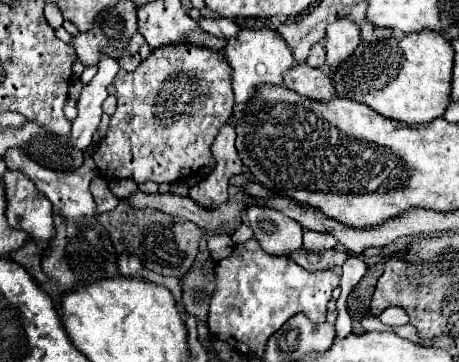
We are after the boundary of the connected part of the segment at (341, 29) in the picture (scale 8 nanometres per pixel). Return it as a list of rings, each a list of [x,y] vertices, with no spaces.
[[[336,17],[332,23],[328,23],[324,37],[328,65],[332,69],[338,67],[352,55],[358,43],[360,43],[360,27],[346,17]]]

